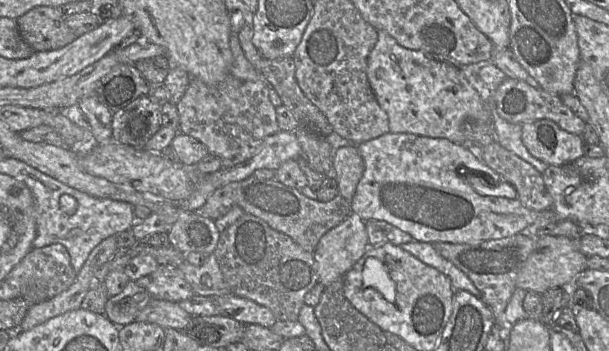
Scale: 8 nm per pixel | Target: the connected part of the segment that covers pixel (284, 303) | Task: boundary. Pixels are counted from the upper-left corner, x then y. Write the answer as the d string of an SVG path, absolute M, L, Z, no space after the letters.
M250 214L220 233L213 253L231 294L267 307L277 321L298 321L305 295L319 282L313 253Z

